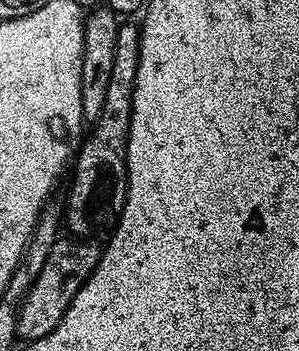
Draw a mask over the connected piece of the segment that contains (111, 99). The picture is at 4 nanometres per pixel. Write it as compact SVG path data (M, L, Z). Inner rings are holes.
M124 22L120 26L119 32L117 33L116 48L113 51L113 69L110 74L109 89L106 90L105 105L103 112L100 115L100 119L93 124L93 130L95 130L95 135L88 134L86 138L82 140L81 146L73 160L73 174L70 176L71 179L71 192L67 195L67 223L65 219L65 227L67 225L68 229L71 231L72 236L86 239L88 241L99 241L104 237L110 236L115 230L115 226L119 224L119 218L123 212L123 206L127 200L127 138L129 137L129 129L131 128L131 110L133 109L133 89L135 88L135 78L137 77L137 65L139 64L139 33L140 28L135 27L131 23Z

